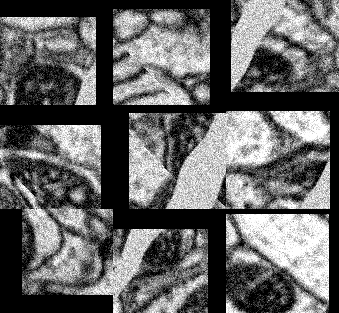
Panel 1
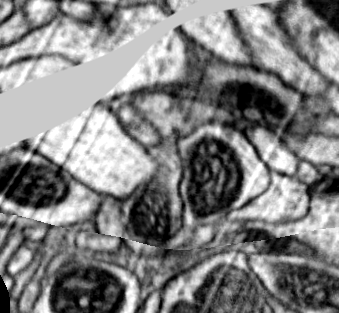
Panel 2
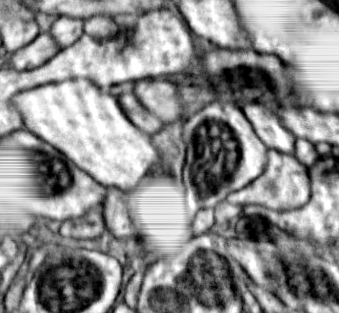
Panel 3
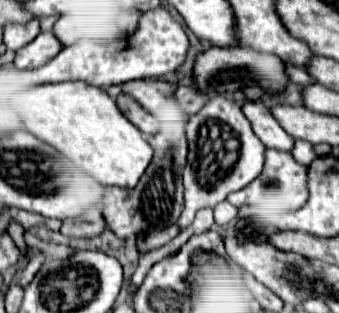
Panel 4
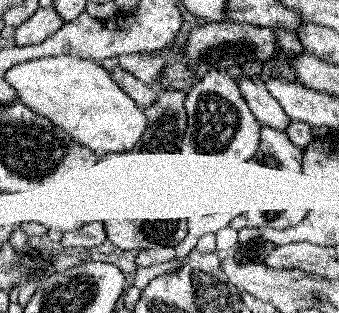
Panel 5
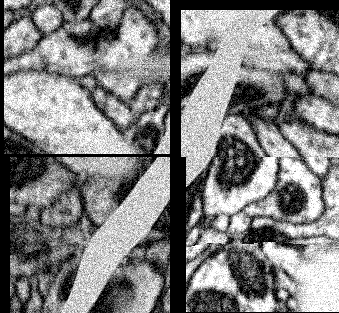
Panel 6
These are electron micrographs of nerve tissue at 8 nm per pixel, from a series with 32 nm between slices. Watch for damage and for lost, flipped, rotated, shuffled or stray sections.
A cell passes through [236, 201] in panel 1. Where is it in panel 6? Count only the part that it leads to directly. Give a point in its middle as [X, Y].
[124, 87]

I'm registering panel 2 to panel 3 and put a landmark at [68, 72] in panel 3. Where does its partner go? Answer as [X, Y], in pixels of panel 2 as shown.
[45, 50]

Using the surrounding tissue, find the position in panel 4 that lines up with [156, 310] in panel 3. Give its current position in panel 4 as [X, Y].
[156, 310]

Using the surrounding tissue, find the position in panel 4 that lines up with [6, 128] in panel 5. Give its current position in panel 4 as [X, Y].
[8, 153]

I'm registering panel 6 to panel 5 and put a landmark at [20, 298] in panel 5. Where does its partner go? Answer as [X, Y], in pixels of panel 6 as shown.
[40, 282]

